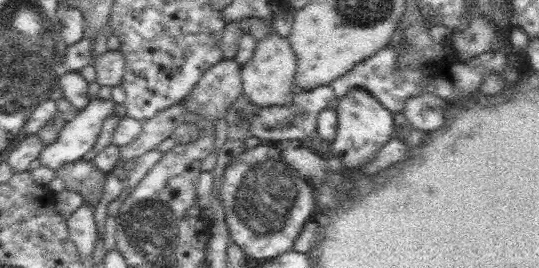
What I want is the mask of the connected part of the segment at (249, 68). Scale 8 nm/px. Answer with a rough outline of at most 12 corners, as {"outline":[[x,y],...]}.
{"outline":[[272,28],[241,68],[260,107],[291,104],[297,58]]}

